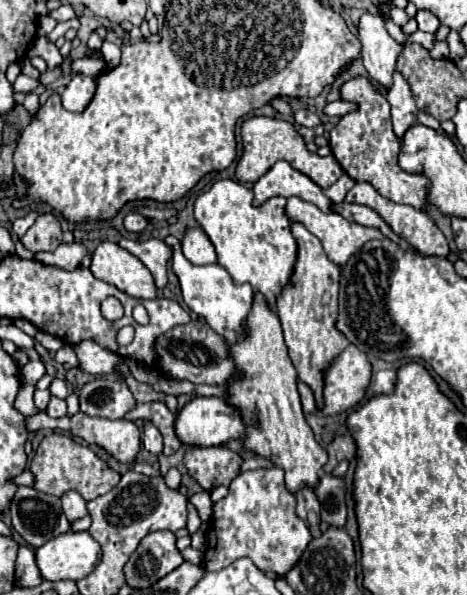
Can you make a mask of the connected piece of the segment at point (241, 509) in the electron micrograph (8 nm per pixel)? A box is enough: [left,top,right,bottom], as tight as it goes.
[204,467,312,575]

